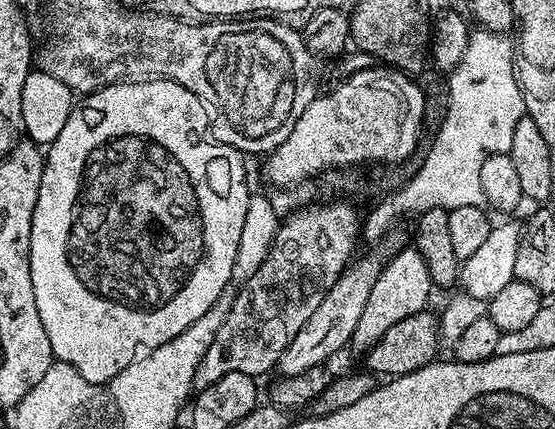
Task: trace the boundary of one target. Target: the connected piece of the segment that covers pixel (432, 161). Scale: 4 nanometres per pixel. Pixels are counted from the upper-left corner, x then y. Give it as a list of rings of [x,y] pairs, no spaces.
[[[476,29],[467,38],[465,51],[450,79],[451,111],[439,124],[440,132],[423,156],[420,171],[401,189],[385,194],[372,216],[367,216],[367,226],[369,223],[378,234],[386,234],[403,215],[416,217],[435,207],[485,206],[482,167],[491,155],[511,152],[516,126],[526,115],[514,43],[508,38],[507,34],[483,29]]]

